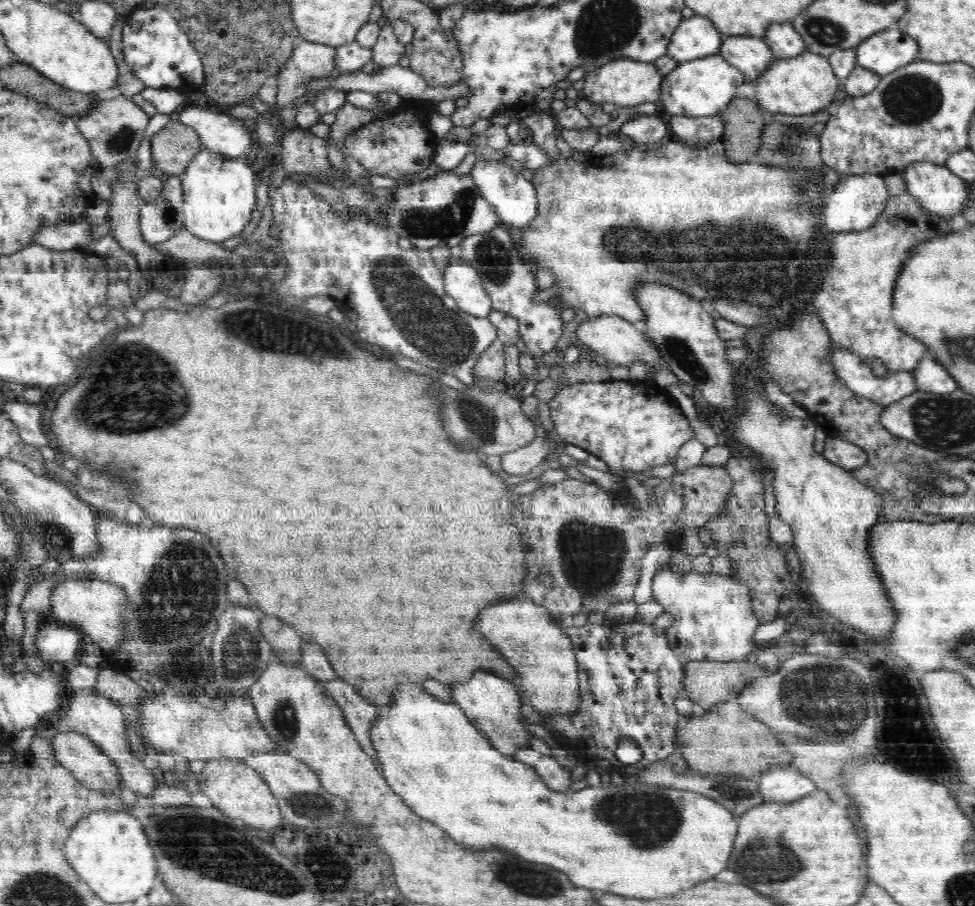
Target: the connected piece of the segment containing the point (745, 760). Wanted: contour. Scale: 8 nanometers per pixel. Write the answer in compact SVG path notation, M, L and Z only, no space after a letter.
M735 699L712 705L701 718L691 716L682 728L677 728L677 737L681 741L685 761L693 770L706 774L738 775L746 780L757 780L764 771L789 765L794 758L792 751L776 738L772 728L766 726L761 719L754 718Z

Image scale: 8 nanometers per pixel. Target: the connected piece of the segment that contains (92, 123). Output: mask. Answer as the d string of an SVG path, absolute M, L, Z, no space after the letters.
M116 93L111 98L105 98L88 117L79 118L77 126L86 140L89 140L90 147L94 156L98 158L100 166L117 167L137 156L145 138L146 126L150 121L150 116L142 109L132 99Z

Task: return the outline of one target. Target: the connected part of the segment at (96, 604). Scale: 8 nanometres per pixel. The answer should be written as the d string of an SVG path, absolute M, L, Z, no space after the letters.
M62 580L52 596L50 596L50 608L46 618L62 622L63 625L82 628L91 640L93 640L104 653L119 647L126 631L124 623L120 621L126 604L126 595L116 583L101 582L98 580Z

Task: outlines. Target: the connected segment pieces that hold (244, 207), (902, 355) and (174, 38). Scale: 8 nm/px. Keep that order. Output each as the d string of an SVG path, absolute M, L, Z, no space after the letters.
M208 150L198 152L183 171L183 228L202 240L222 243L239 235L252 219L257 185L246 160Z
M902 193L896 196L891 196L885 206L885 212L881 214L881 217L878 218L878 222L872 225L869 229L861 230L861 231L852 231L849 233L830 233L830 241L832 241L832 249L833 253L833 262L832 266L830 266L829 270L829 279L830 282L825 282L824 285L821 286L821 289L813 292L813 304L814 310L816 310L816 314L820 317L820 320L823 322L823 325L826 327L828 331L829 337L831 338L831 342L833 342L833 348L843 348L844 350L852 350L854 355L862 356L862 359L871 363L873 358L877 358L882 360L882 364L884 366L888 366L893 370L912 370L918 366L918 363L922 359L922 354L926 354L928 350L926 350L926 346L924 344L920 344L918 340L914 340L913 336L906 336L906 334L902 334L900 332L900 328L896 328L895 318L892 318L891 310L892 310L892 299L893 292L895 287L895 282L898 276L900 276L902 265L904 261L910 256L912 249L920 243L930 241L934 237L946 237L946 234L950 234L952 231L951 221L947 218L944 218L938 214L930 213L924 209L922 209L922 205L918 202L917 198L914 198L914 195L908 193Z
M156 3L153 8L138 7L123 17L121 51L127 66L147 88L169 87L201 89L205 81L201 55L167 8Z

